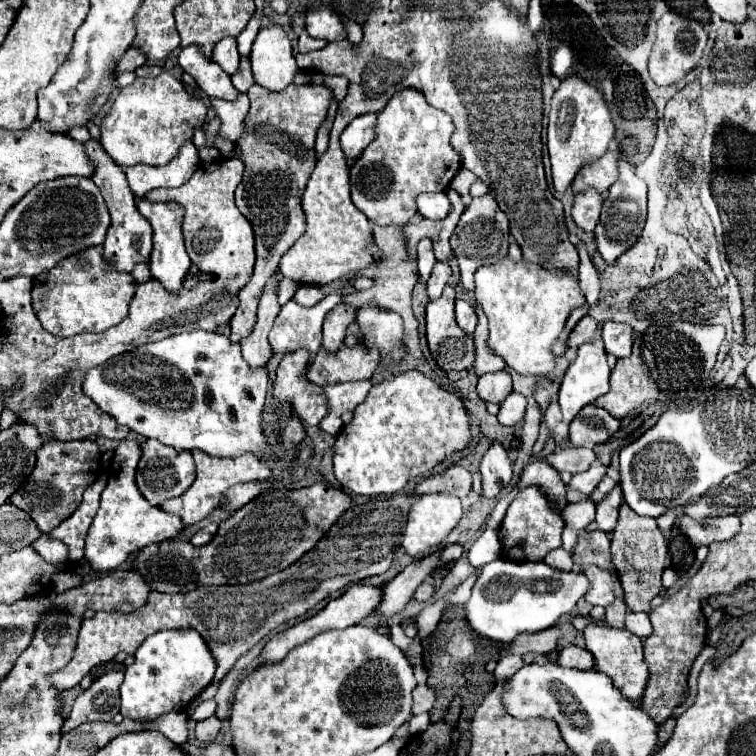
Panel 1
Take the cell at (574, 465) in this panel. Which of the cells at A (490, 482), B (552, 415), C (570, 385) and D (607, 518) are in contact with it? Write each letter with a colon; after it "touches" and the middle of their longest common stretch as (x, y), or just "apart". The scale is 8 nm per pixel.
A: apart
B: apart
C: apart
D: apart

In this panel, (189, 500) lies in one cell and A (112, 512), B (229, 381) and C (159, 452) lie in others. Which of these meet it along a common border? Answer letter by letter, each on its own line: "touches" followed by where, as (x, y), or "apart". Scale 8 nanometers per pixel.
A: touches (174, 514)
B: touches (224, 457)
C: touches (191, 483)

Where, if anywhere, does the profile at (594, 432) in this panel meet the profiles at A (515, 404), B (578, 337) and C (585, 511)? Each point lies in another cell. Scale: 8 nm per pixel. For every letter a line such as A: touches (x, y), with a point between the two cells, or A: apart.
A: apart
B: apart
C: apart

